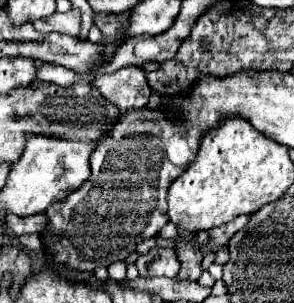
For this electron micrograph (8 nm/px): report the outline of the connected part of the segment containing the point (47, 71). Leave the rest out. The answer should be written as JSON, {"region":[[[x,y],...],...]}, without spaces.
{"region":[[[44,64],[42,70],[38,72],[38,80],[46,80],[58,86],[70,86],[74,84],[74,78],[78,76],[78,72],[64,68],[64,66],[54,66],[54,64]]]}

